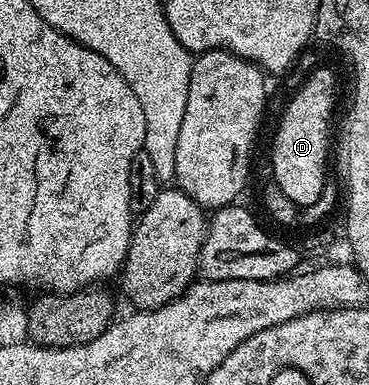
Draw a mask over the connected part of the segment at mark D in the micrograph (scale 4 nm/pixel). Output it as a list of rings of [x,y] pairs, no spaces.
[[[319,67],[287,103],[275,140],[271,143],[270,178],[296,207],[308,207],[321,197],[327,179],[327,146],[332,146],[331,114],[335,111],[335,75],[327,67]]]

